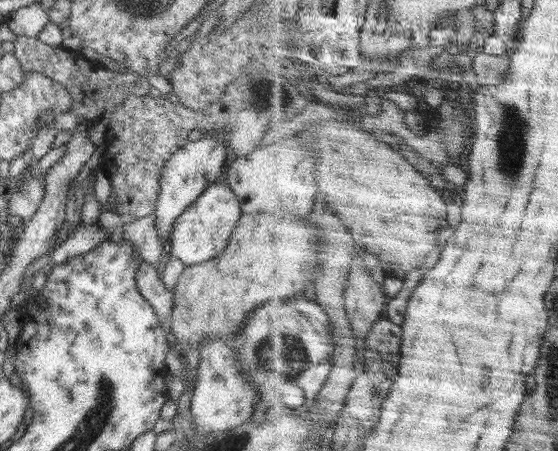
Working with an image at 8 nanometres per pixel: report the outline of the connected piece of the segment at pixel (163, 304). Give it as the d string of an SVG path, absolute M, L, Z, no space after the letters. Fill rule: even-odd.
M145 260L139 262L136 269L136 286L160 318L172 314L173 293L166 289L162 279L158 277L157 268Z

